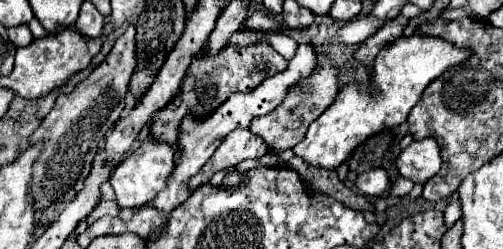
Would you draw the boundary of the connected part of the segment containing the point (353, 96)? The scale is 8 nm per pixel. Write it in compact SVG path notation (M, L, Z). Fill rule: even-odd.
M417 33L409 37L401 35L391 45L385 45L375 57L373 85L365 89L345 85L335 103L311 123L305 139L293 147L293 153L317 167L333 169L341 165L345 159L349 159L351 151L371 135L383 129L399 127L407 119L411 107L421 99L423 89L433 79L443 75L451 65L469 59L469 55L469 49L457 49L455 45L439 37L421 37Z

